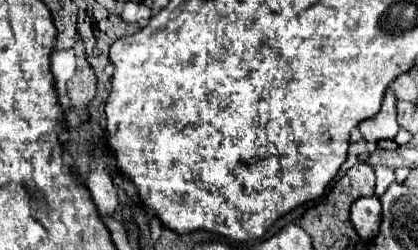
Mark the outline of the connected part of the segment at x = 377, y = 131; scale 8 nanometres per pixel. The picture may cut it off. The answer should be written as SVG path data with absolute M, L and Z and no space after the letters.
M386 90L380 112L374 118L364 120L358 128L366 142L376 144L380 140L394 140L400 130L400 124L396 122L396 96L392 90Z

